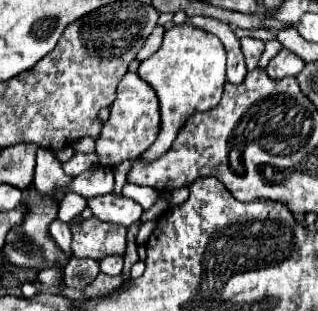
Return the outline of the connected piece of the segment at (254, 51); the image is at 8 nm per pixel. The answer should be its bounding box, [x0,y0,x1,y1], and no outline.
[242,38,264,70]

